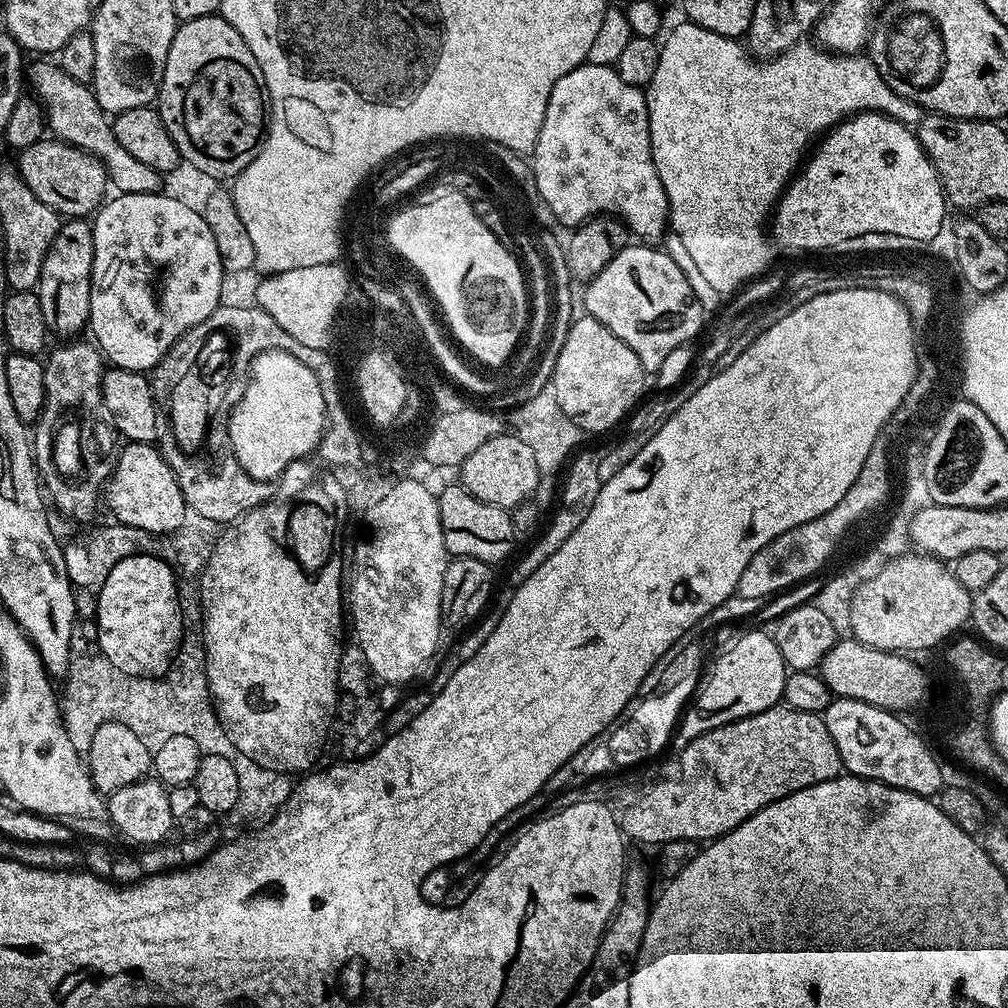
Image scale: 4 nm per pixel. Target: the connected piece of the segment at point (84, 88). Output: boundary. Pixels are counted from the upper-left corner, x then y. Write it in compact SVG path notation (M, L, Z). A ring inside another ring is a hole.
M55 63L36 64L30 68L30 88L36 100L43 107L46 117L46 128L55 139L63 140L66 144L72 144L75 148L81 148L96 156L104 163L107 179L116 187L117 193L146 194L147 192L160 192L161 173L156 172L146 162L138 162L127 150L117 142L112 129L112 120L108 113L100 108L96 101L93 89L89 85L70 78Z

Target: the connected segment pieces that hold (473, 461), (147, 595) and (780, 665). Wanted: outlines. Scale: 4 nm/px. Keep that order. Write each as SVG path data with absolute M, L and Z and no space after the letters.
M501 434L490 438L490 442L482 442L482 446L478 446L478 450L474 450L474 454L460 465L458 475L459 483L467 492L474 494L474 498L509 510L531 501L536 487L542 484L534 451L516 434Z
M126 556L110 570L96 600L96 634L94 640L101 654L127 675L161 677L176 663L183 638L183 619L180 617L177 573L173 565L158 556Z
M748 632L733 648L728 648L707 669L694 699L683 710L679 719L678 740L681 745L689 744L694 738L714 730L718 726L726 726L735 720L741 720L747 716L758 714L767 708L775 708L781 703L784 694L784 678L786 665L782 654L778 650L775 639L764 632Z

